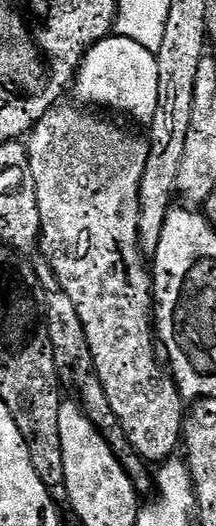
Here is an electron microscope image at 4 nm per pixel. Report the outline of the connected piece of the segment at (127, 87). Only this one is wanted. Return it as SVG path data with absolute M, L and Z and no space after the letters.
M111 35L104 38L100 43L96 43L86 52L86 57L78 69L78 76L74 79L72 93L75 93L75 95L79 97L77 100L81 102L83 106L102 107L98 105L111 105L116 112L127 113L134 121L148 123L152 119L152 115L156 115L159 87L158 58L155 50L140 47L140 43L136 43L127 37Z

